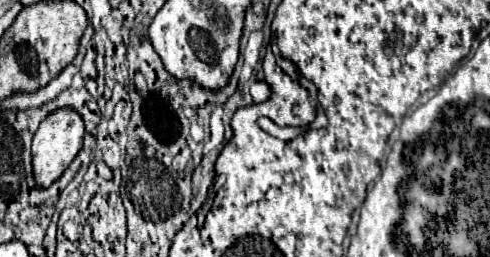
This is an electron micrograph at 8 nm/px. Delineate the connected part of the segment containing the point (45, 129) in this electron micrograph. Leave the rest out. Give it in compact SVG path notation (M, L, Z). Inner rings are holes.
M69 106L51 112L41 122L41 126L33 136L33 174L39 186L43 188L51 186L67 170L67 166L73 162L73 158L83 146L83 134L85 134L85 124L81 116Z

